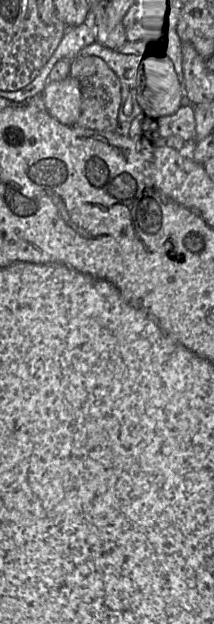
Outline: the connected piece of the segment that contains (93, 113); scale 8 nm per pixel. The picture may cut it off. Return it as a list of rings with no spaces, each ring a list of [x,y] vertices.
[[[76,55],[71,60],[69,77],[75,79],[81,90],[81,115],[73,127],[97,131],[115,131],[119,125],[122,88],[119,78],[100,58]]]

